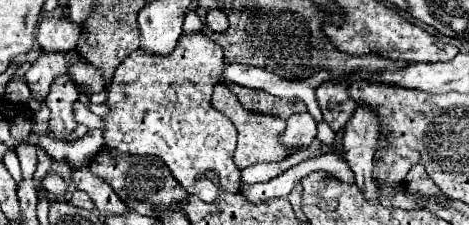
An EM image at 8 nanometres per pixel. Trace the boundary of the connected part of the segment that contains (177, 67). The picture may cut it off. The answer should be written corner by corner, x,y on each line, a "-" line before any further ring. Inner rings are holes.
202,31
192,35
182,35
178,47
170,55
146,55
142,49
132,51
122,65
118,65
112,83
108,85
106,105
110,113
104,121
104,145
130,155
154,155
160,157
174,179
192,195
198,195
202,201
212,203
218,197
220,189
240,191
240,169
234,165
234,149
236,149
236,127
228,117
220,115
210,107
210,97
214,85
220,81
224,71
224,55
222,47
206,37
-
206,173
214,173
218,183
206,179

